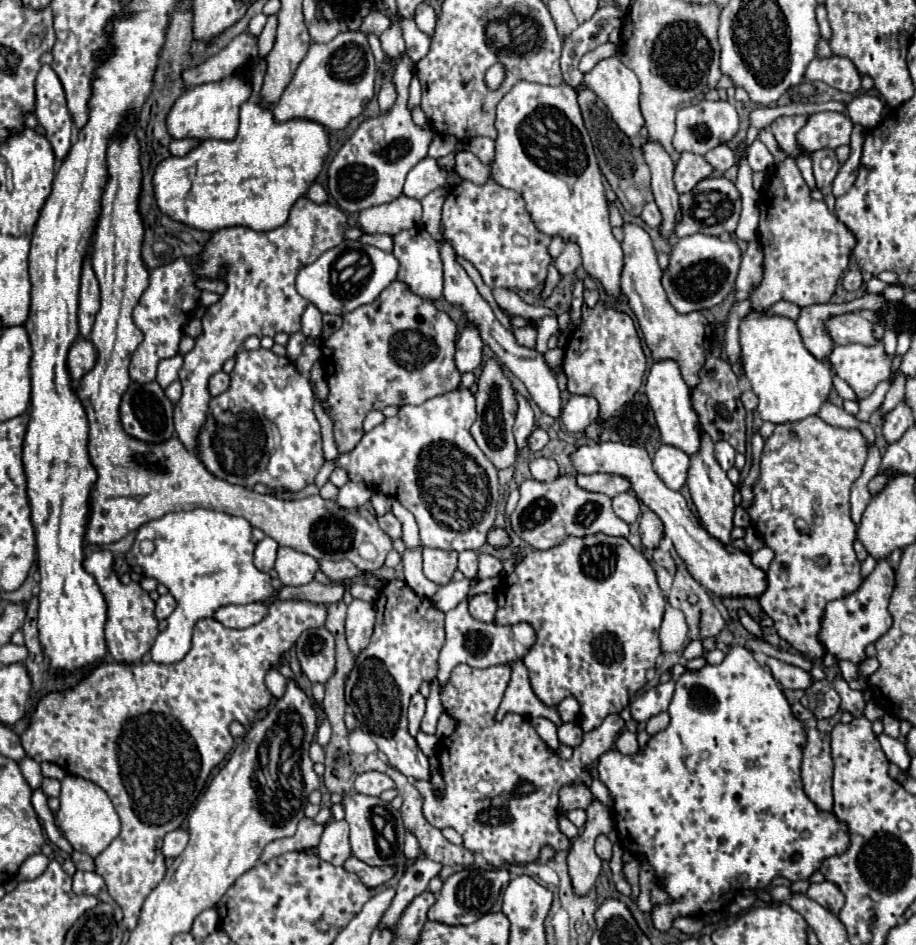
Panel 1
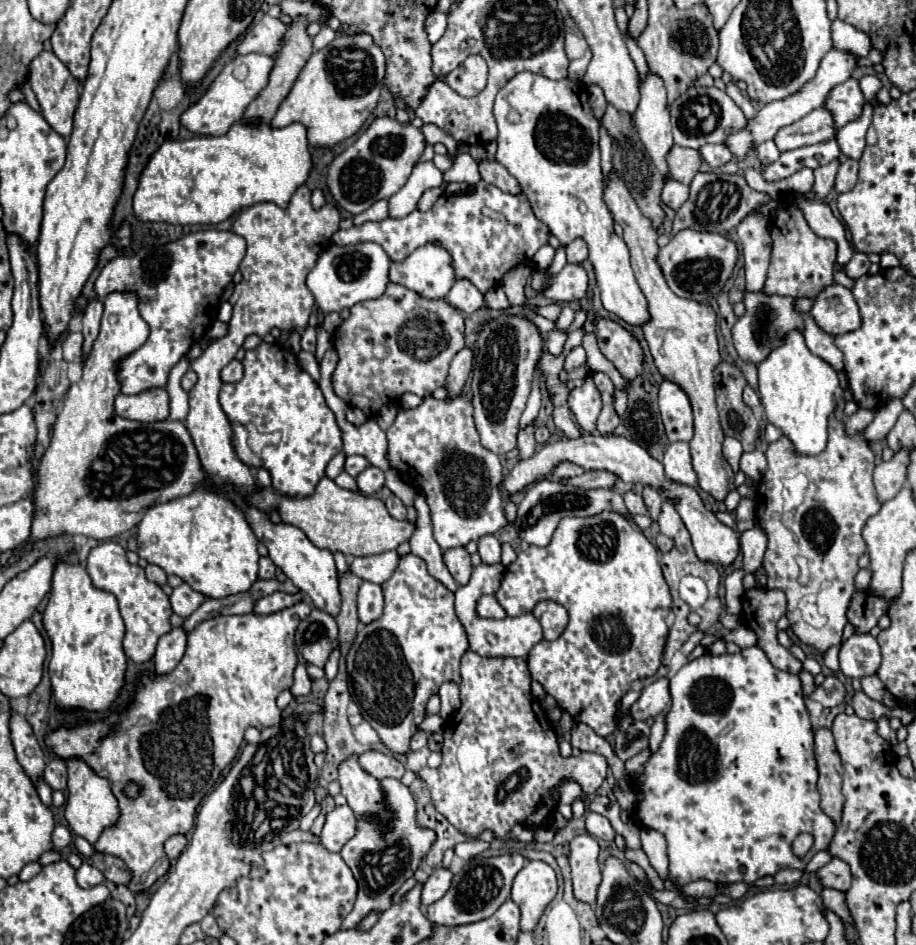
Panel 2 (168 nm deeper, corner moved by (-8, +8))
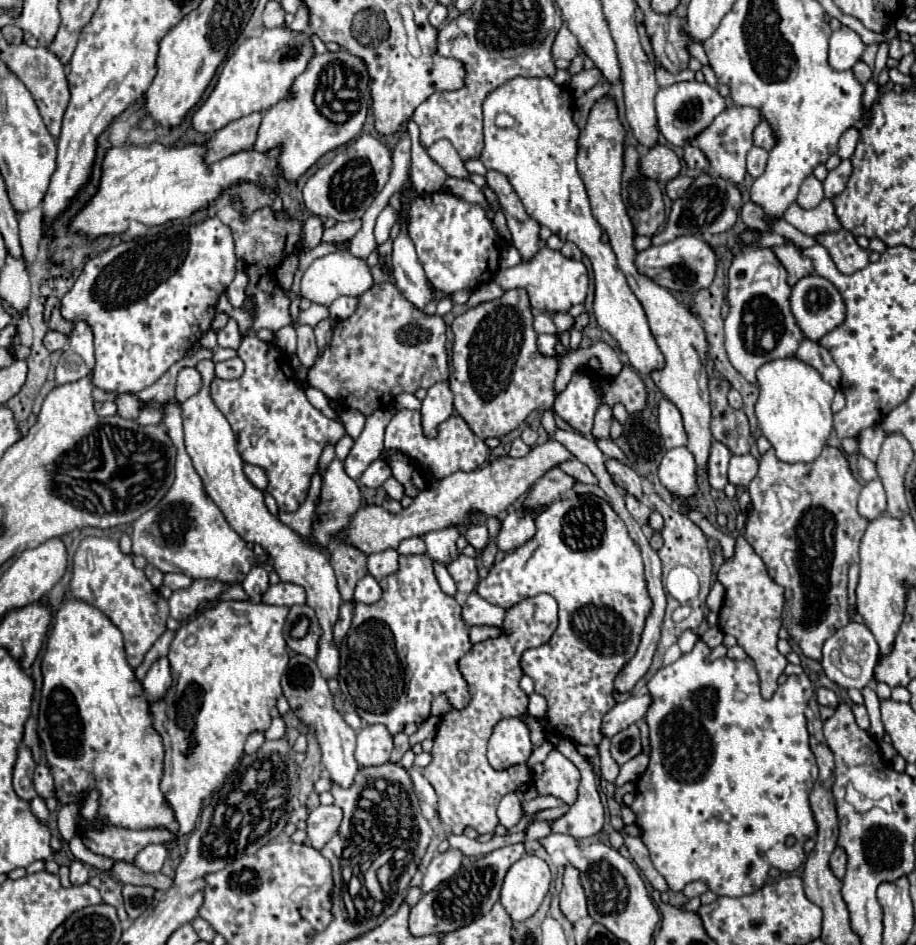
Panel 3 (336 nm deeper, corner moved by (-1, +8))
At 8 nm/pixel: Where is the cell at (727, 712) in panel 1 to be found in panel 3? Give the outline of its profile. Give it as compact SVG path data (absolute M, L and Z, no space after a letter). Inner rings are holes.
M697 642L695 648L689 654L683 654L675 664L663 666L651 680L649 680L649 694L653 698L653 704L647 712L647 724L649 724L649 738L651 738L651 762L649 768L641 774L637 780L637 792L635 792L635 802L631 804L633 812L637 814L637 826L643 832L643 844L647 846L653 866L657 872L667 880L669 890L679 892L683 890L689 882L693 880L703 880L717 896L745 896L753 894L759 890L771 868L779 870L797 870L803 860L803 844L811 838L817 836L817 824L809 806L809 792L817 780L817 766L815 766L815 756L809 748L809 732L807 732L807 722L805 722L805 708L809 698L813 696L813 686L807 674L797 674L789 676L773 694L773 698L765 700L759 692L759 676L757 670L753 668L753 660L731 660L731 658L719 658L713 662L707 662L709 646L703 642ZM793 836L795 844L787 846L785 840Z

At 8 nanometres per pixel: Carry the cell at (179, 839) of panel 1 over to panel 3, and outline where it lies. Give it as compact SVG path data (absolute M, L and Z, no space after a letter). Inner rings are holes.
M149 844L149 846L145 846L137 854L133 864L137 868L141 868L143 872L159 872L163 862L165 862L165 858L167 858L167 848L165 846L161 846L161 844Z

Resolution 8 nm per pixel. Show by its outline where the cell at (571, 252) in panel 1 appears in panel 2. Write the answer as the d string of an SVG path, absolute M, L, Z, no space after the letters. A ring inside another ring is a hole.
M576 238L574 242L570 242L566 246L566 254L568 254L568 262L574 262L574 264L580 264L588 258L588 246L584 240Z

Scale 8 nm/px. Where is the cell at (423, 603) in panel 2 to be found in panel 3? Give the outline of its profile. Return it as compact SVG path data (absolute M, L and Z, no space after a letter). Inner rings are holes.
M427 554L399 556L399 570L385 576L381 582L383 596L377 604L355 604L355 616L347 636L341 640L339 656L339 688L347 702L351 702L359 718L373 726L383 724L391 736L399 734L407 722L423 722L429 718L433 694L447 694L451 704L459 710L469 702L467 682L463 680L457 662L471 650L469 628L461 620L461 606L453 596L445 596L433 574L433 562Z

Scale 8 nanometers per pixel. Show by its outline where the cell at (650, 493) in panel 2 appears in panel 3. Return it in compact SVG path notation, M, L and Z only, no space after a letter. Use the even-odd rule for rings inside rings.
M609 460L605 466L607 466L607 472L611 474L611 478L613 478L613 482L615 482L617 486L625 488L625 492L633 494L637 500L643 500L641 476L639 476L635 470L627 468L625 464L621 464L621 462L617 462L617 460Z

